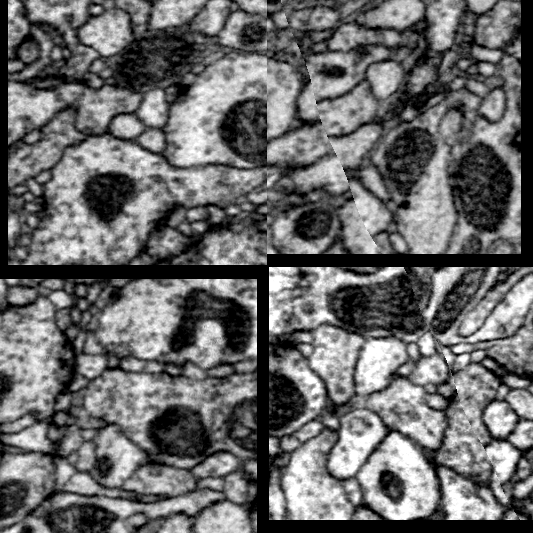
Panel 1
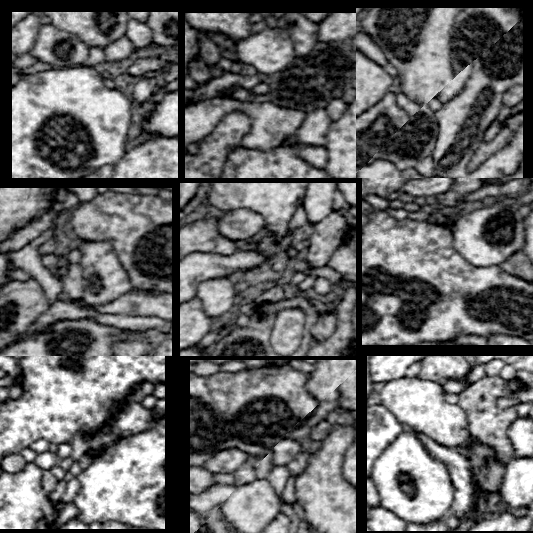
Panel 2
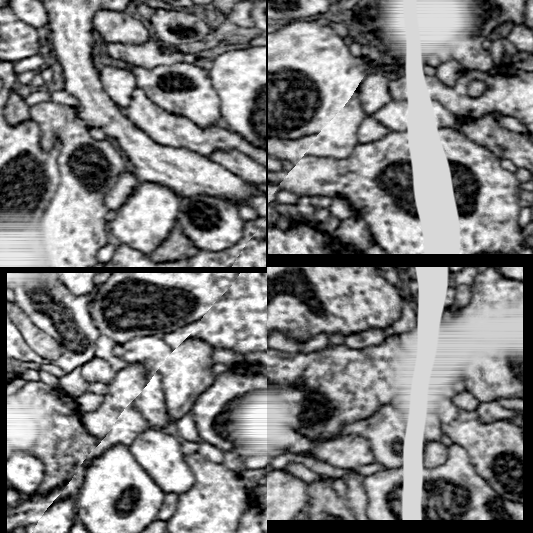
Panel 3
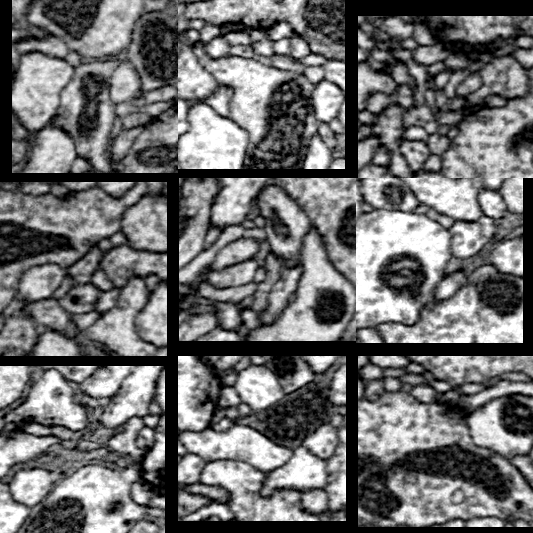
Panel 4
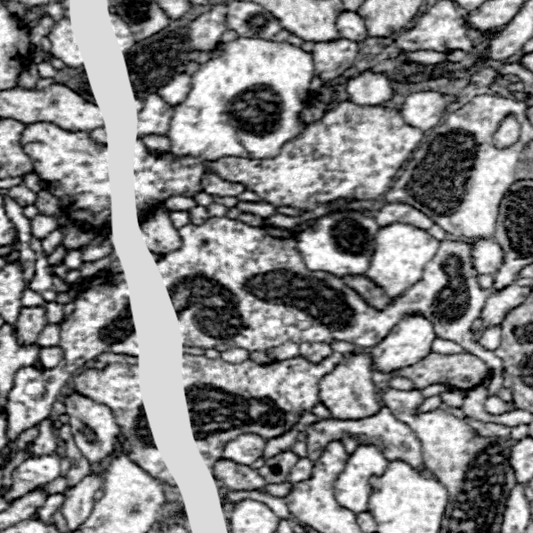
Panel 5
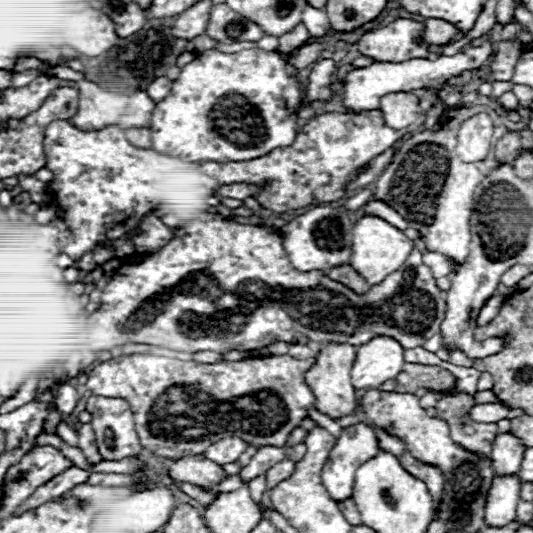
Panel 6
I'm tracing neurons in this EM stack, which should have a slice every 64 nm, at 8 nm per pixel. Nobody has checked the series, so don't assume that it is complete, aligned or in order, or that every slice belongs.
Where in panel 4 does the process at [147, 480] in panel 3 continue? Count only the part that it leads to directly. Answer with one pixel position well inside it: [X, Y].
[212, 155]

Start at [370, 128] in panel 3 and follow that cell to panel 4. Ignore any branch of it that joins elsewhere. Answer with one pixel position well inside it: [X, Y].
[314, 501]

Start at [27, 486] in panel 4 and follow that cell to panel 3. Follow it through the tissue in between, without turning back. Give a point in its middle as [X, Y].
[118, 85]

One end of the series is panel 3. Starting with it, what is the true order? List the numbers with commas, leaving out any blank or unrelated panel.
3, 1, 2, 6, 5, 4

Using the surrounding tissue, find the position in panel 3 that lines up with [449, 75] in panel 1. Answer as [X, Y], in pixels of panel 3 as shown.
[59, 86]

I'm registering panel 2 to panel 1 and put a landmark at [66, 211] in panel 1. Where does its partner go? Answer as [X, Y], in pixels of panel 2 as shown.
[32, 386]

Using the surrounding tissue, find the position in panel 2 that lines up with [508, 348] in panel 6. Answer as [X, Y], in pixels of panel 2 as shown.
[507, 169]

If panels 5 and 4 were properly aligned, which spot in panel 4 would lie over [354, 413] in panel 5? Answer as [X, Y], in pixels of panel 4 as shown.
[154, 242]

